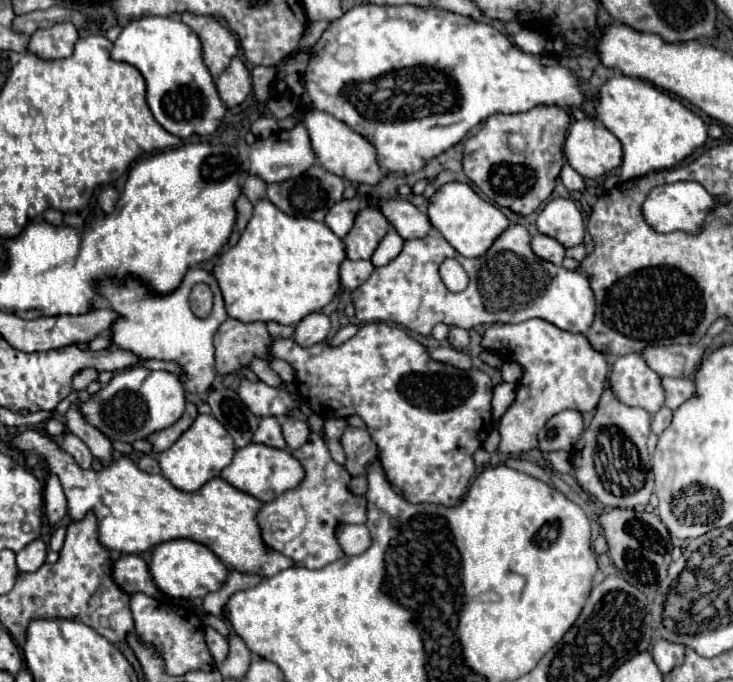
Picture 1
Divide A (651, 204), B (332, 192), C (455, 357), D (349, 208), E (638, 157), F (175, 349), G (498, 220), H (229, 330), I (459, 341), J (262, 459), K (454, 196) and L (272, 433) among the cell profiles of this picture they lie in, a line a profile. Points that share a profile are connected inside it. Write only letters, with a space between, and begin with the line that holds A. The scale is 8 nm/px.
A
B
C
D
E
F
G K
H
I
J
L

